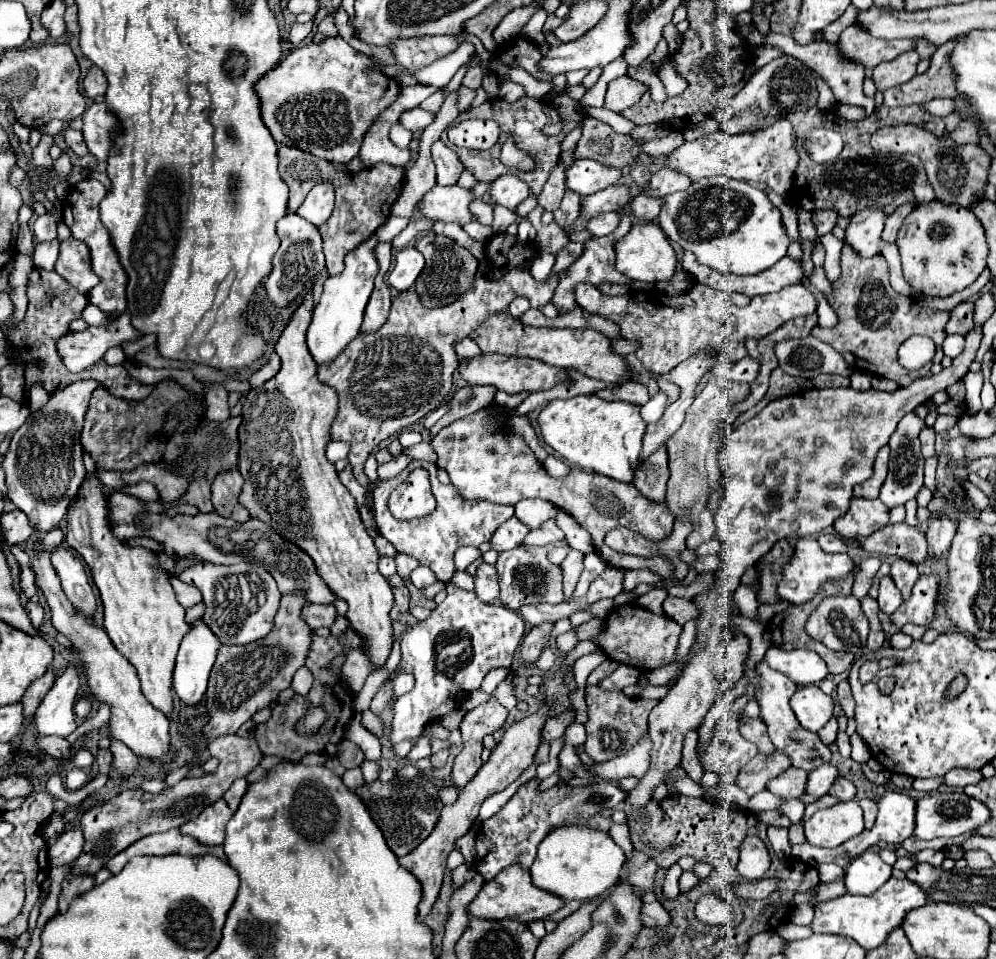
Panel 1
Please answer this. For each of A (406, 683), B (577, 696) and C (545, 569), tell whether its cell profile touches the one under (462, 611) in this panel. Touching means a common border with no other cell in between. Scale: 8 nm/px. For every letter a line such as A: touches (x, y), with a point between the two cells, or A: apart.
A: touches (414, 682)
B: apart
C: touches (506, 607)

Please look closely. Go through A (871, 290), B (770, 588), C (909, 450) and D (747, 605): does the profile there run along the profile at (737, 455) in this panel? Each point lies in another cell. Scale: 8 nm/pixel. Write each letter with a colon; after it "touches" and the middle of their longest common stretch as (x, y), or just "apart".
A: touches (907, 385)
B: touches (772, 548)
C: touches (897, 423)
D: touches (734, 591)

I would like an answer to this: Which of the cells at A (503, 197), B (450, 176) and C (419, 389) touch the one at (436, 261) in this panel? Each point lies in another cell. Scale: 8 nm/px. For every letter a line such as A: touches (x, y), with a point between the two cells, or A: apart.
A: apart
B: apart
C: touches (449, 303)

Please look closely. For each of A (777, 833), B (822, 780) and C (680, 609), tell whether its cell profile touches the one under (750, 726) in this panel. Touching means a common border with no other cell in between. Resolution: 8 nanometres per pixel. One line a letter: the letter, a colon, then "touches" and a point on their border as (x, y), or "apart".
A: apart
B: apart
C: apart

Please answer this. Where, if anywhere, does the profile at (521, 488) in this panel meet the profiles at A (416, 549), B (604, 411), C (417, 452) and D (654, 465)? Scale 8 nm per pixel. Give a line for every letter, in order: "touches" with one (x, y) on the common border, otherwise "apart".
A: touches (478, 500)
B: touches (600, 474)
C: touches (434, 451)
D: touches (644, 496)

